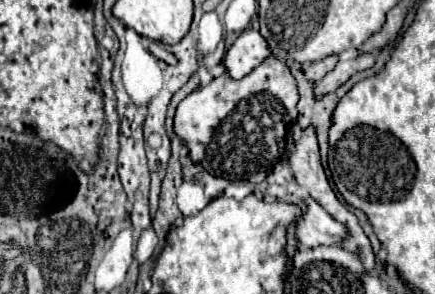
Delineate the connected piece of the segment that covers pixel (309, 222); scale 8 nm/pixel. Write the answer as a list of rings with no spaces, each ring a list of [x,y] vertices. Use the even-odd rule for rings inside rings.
[[[305,198],[305,204],[307,204],[307,212],[297,224],[299,244],[309,246],[309,248],[339,246],[343,244],[343,240],[349,238],[347,226],[331,218],[313,198]]]

